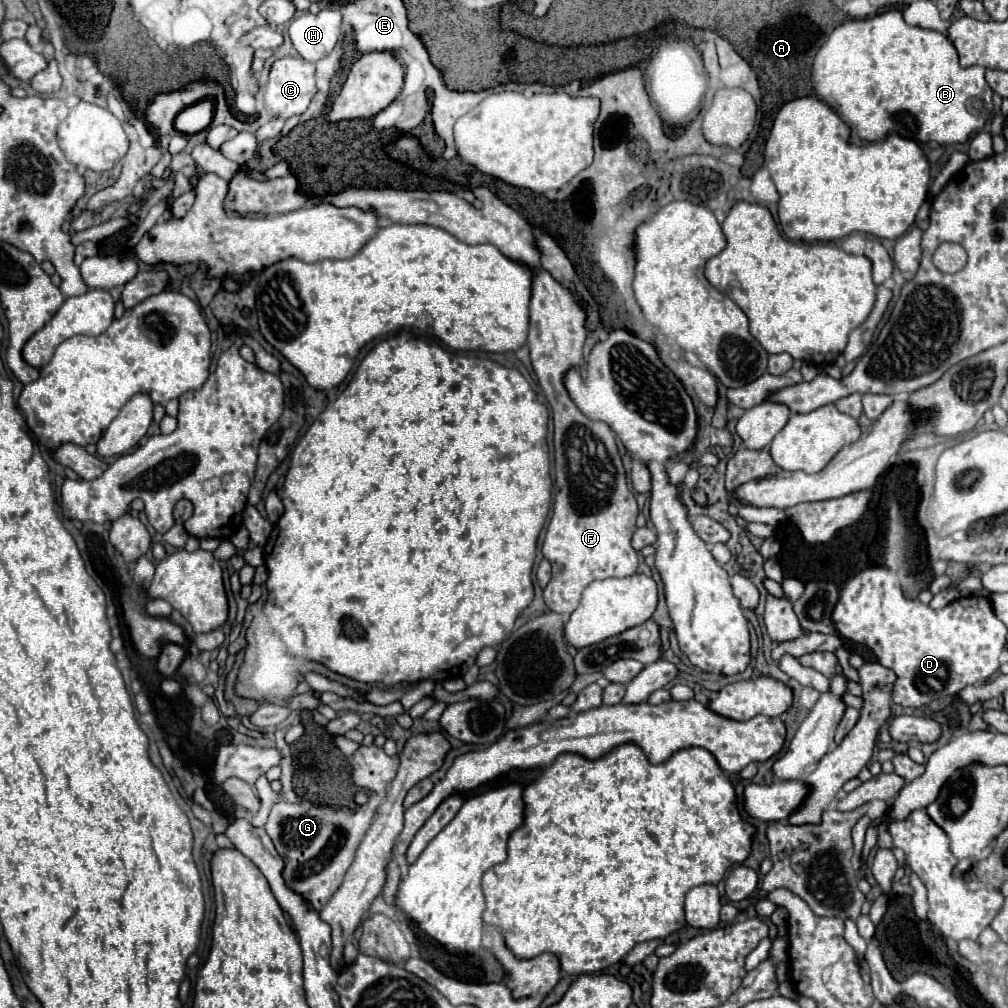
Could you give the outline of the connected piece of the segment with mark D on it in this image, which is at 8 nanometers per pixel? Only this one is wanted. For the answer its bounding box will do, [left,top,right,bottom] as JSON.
[831,567,1007,707]

